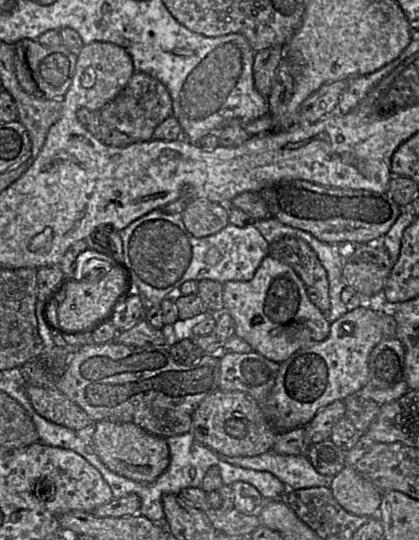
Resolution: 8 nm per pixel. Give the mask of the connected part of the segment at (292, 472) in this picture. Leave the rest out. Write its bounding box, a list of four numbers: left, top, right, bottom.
[217,450,332,491]

